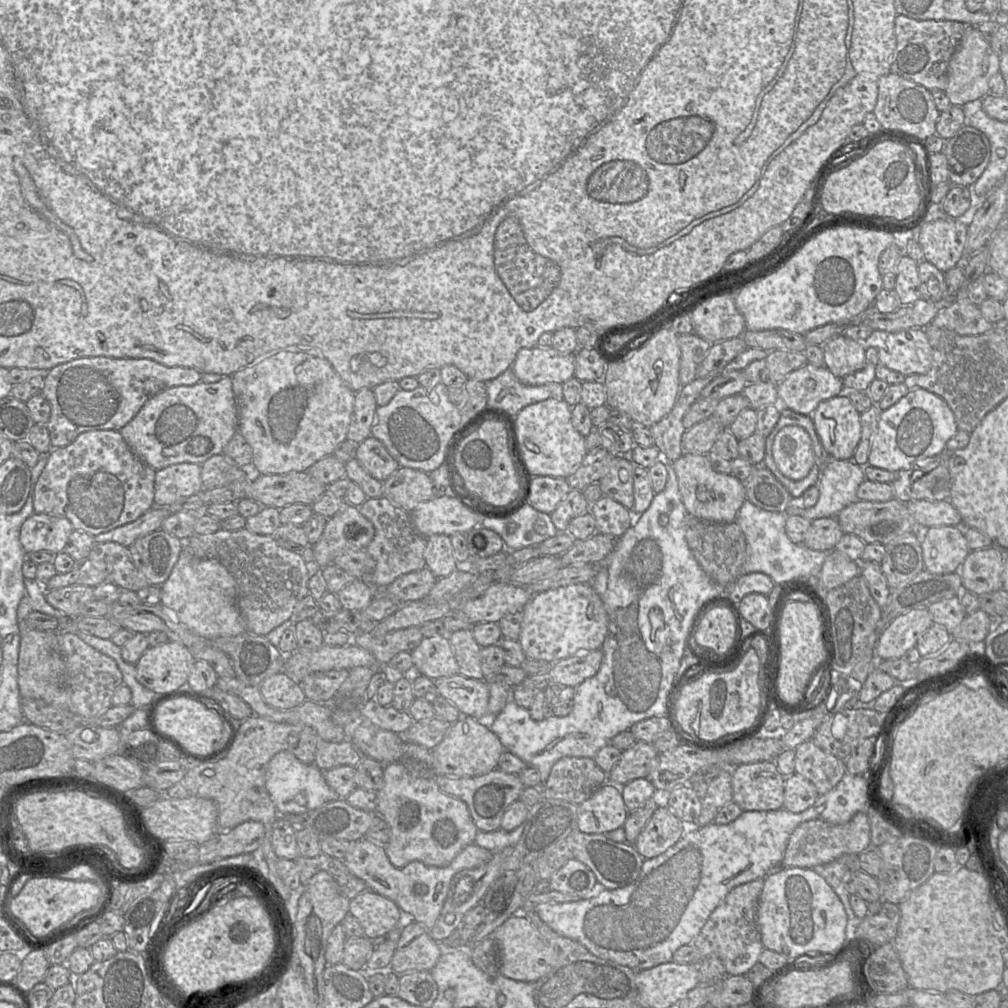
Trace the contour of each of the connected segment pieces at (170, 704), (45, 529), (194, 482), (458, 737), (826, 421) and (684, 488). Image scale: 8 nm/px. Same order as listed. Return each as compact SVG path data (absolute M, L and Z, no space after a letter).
M186 697L163 702L156 710L154 724L160 733L180 743L187 751L200 755L210 755L223 748L231 737L229 724L224 723L214 710Z
M33 513L23 522L19 540L26 553L46 550L57 554L64 550L73 530L67 518Z
M172 464L155 473L154 505L169 505L181 498L197 494L202 489L199 464Z
M461 715L459 720L451 725L439 745L433 749L432 769L436 775L453 778L481 776L497 768L504 750L504 746L492 730L471 716Z
M846 392L821 401L812 414L815 431L831 458L852 459L861 437L861 413L855 409Z
M682 454L673 463L683 504L688 514L715 523L732 523L746 501L743 482L731 474L716 472L706 454Z

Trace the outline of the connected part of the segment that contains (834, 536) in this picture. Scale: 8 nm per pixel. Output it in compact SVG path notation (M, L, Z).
M819 518L811 521L803 545L811 550L830 552L843 536L836 518Z

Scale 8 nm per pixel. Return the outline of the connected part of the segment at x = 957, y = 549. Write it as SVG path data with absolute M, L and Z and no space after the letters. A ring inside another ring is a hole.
M934 526L917 530L922 537L925 570L934 574L959 571L970 553L963 527Z

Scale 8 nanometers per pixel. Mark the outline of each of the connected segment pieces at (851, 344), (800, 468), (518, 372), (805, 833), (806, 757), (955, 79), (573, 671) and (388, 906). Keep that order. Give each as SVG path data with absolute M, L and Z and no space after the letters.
M843 334L838 335L824 345L824 366L836 377L843 379L863 368L865 347Z
M785 426L777 433L772 456L779 471L794 481L804 479L815 464L811 438L800 426Z
M552 346L522 348L511 369L516 378L525 385L563 384L574 377L575 354L564 354Z
M859 811L845 824L831 824L818 819L809 820L798 825L791 833L780 866L812 869L846 854L860 854L870 846L870 823L866 812Z
M807 740L795 748L795 773L812 782L822 795L840 782L846 766L843 760Z
M968 26L948 64L948 83L945 93L951 104L963 106L990 93L990 78L1000 71L1000 57L975 26Z
M601 649L580 652L556 662L547 673L528 675L523 681L535 689L544 689L549 683L576 688L585 679L594 676L603 660Z
M372 890L358 894L349 902L349 913L360 922L364 936L373 940L398 926L400 908Z

